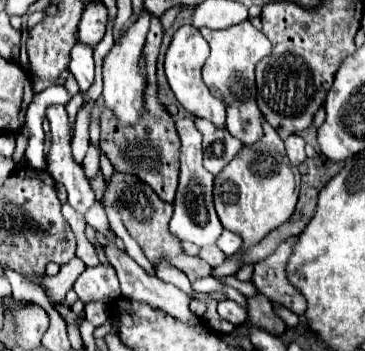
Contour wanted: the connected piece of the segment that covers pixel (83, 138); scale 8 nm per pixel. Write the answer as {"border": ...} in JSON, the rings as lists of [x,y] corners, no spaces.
{"border":[[[88,102],[82,106],[82,110],[76,116],[76,124],[74,124],[74,138],[72,138],[72,150],[74,150],[74,160],[78,164],[82,164],[90,140],[88,140],[88,120],[90,120],[90,112],[94,108],[94,102]]]}

